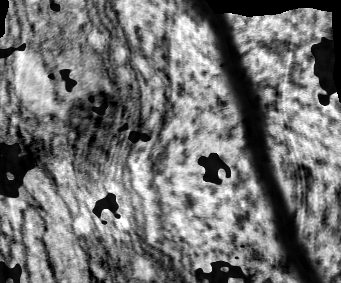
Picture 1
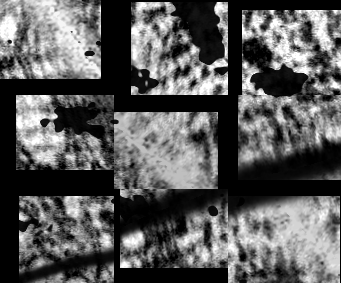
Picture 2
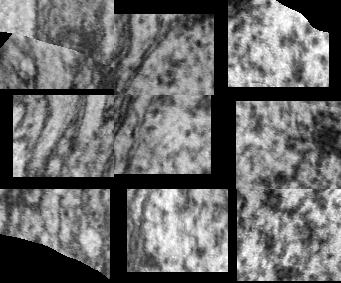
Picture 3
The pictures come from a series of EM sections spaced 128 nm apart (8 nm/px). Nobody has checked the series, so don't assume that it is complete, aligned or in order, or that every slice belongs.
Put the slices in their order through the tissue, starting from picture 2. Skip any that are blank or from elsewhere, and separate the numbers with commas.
2, 3, 1

